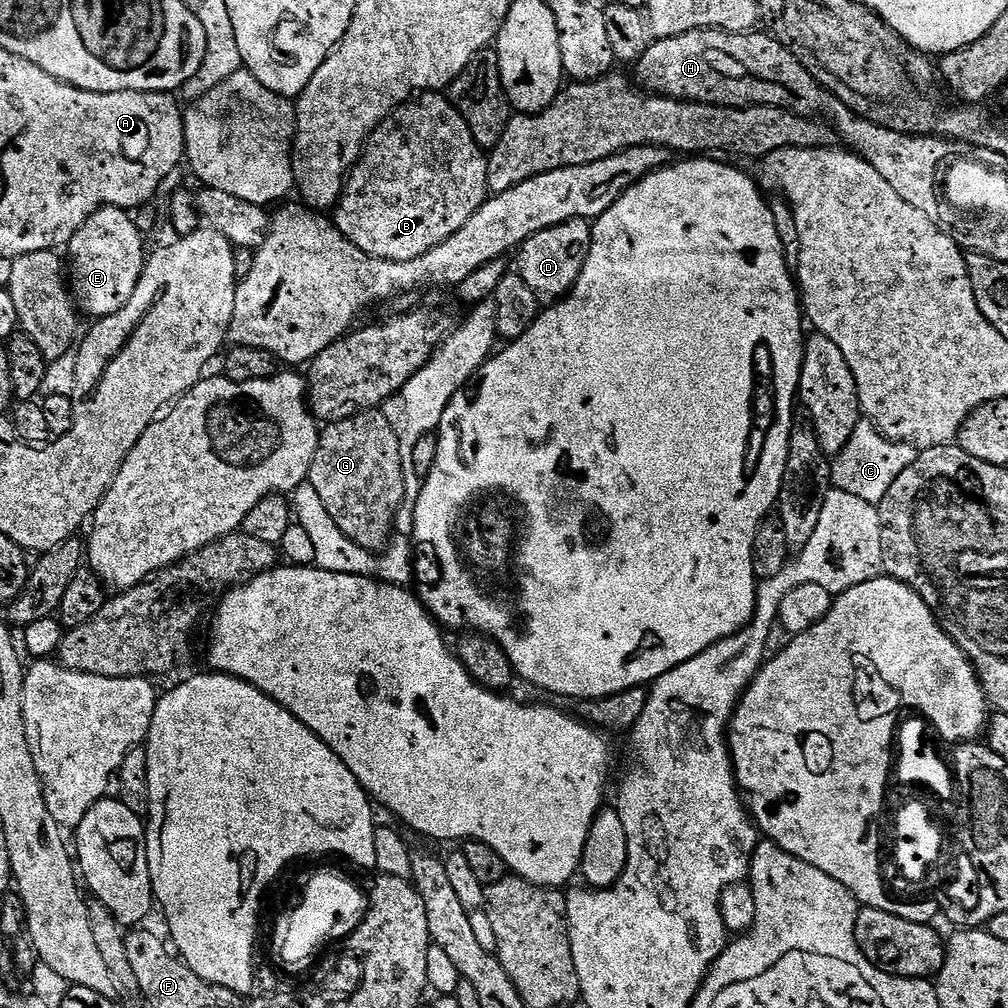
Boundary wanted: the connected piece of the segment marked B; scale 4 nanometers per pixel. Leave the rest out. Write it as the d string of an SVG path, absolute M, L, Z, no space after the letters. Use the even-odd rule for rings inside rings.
M429 92L417 95L414 102L401 104L372 131L360 159L348 173L344 192L334 209L334 223L367 256L390 262L410 262L410 258L418 258L446 242L446 238L458 234L489 195L485 149L475 141L471 125L449 97Z

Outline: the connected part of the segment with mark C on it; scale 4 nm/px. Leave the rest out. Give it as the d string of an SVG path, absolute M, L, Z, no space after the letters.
M861 419L860 424L854 430L854 434L850 434L850 442L846 442L846 446L831 461L832 478L831 487L838 490L846 490L846 494L854 494L854 498L862 498L862 502L870 502L879 505L882 498L886 498L886 490L890 490L890 486L894 486L894 478L898 478L898 474L902 474L902 470L906 470L906 466L910 466L916 461L918 450L913 444L903 444L897 440L887 440L871 420Z

